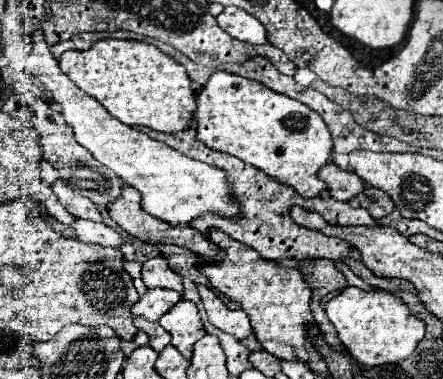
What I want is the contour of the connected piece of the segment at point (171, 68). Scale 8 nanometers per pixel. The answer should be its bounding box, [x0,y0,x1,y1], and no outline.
[59,39,197,133]

